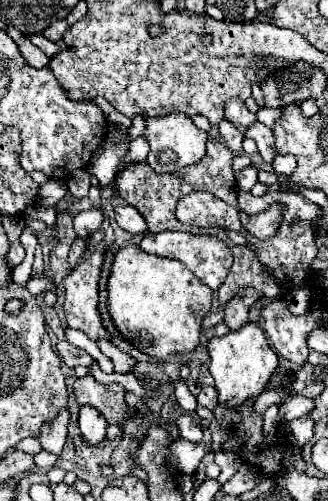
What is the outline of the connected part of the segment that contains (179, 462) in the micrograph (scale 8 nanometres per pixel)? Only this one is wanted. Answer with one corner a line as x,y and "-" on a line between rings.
178,438
168,448
172,448
172,450
168,450
170,452
170,462
166,462
166,464
174,466
174,470
178,470
182,474
192,474
196,470
198,462
206,454
206,450
200,444
192,444
184,438

